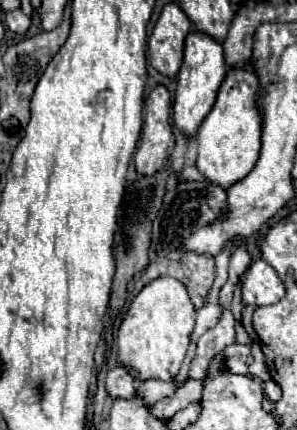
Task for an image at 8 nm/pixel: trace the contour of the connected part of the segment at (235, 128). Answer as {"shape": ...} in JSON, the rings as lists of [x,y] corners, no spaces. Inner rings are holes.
{"shape":[[[250,60],[242,68],[228,70],[224,82],[220,84],[212,110],[194,134],[198,146],[196,166],[206,176],[206,180],[220,184],[222,188],[230,188],[234,182],[246,178],[246,174],[254,168],[260,156],[262,134],[262,112],[256,108],[256,102],[258,76],[254,70],[254,60]]]}

